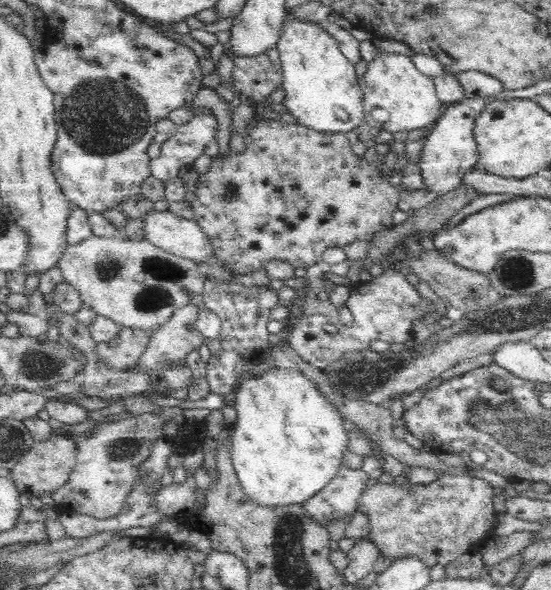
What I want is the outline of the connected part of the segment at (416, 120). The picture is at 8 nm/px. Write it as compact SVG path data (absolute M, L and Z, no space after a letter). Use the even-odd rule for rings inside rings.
M377 55L369 63L363 79L366 82L366 88L363 90L363 106L370 127L387 131L392 135L405 131L412 135L418 133L420 129L431 128L440 119L445 104L437 96L432 76L420 73L410 61L410 57ZM376 106L386 109L390 114L390 119L386 123L377 123L370 118L370 112Z

